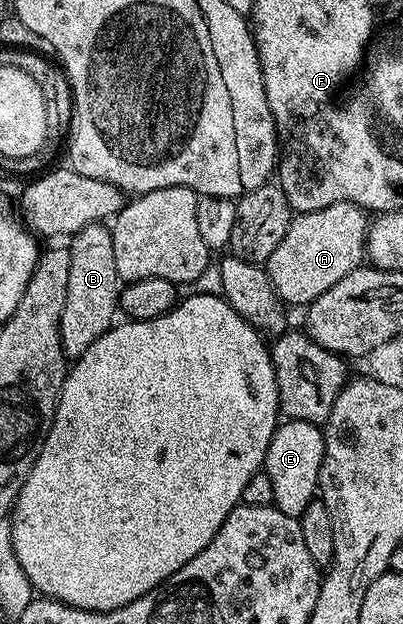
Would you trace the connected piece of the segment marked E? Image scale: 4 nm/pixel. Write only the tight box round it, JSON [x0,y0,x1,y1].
[264,419,324,518]

